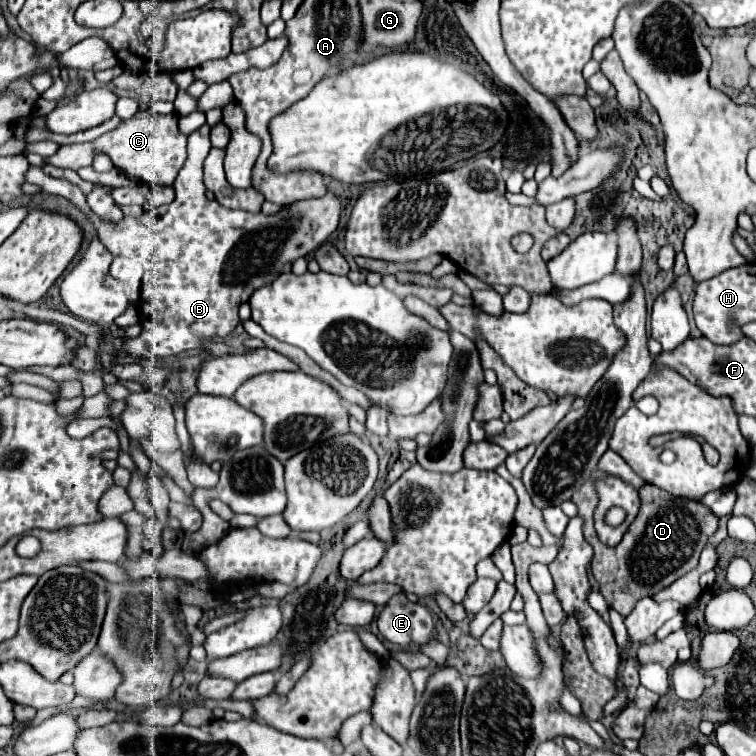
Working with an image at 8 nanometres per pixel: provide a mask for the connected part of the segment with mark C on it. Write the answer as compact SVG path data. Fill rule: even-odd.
M152 108L140 110L130 120L122 122L116 130L100 136L94 142L86 144L68 144L60 148L54 156L46 158L48 164L56 168L70 168L78 170L82 166L90 166L94 154L106 152L114 166L124 170L126 174L138 178L138 181L147 185L172 186L174 178L178 176L180 168L184 166L186 154L186 136L178 130L178 114L156 114Z

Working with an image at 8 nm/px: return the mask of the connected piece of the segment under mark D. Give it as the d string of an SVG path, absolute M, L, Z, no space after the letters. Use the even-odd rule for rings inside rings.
M594 470L594 474L574 492L572 502L578 506L578 514L582 514L586 526L584 536L594 548L594 560L592 560L592 574L600 582L600 590L618 614L626 616L634 606L648 596L654 596L680 576L684 576L690 568L698 564L698 556L702 552L702 546L706 544L708 536L716 532L718 528L718 516L700 500L686 500L686 498L674 498L672 494L666 494L666 490L644 484L638 490L640 494L640 512L630 524L628 532L624 534L622 542L618 546L606 546L600 542L596 530L594 530L594 510L598 506L598 492L596 482L602 478L608 478L608 472Z

